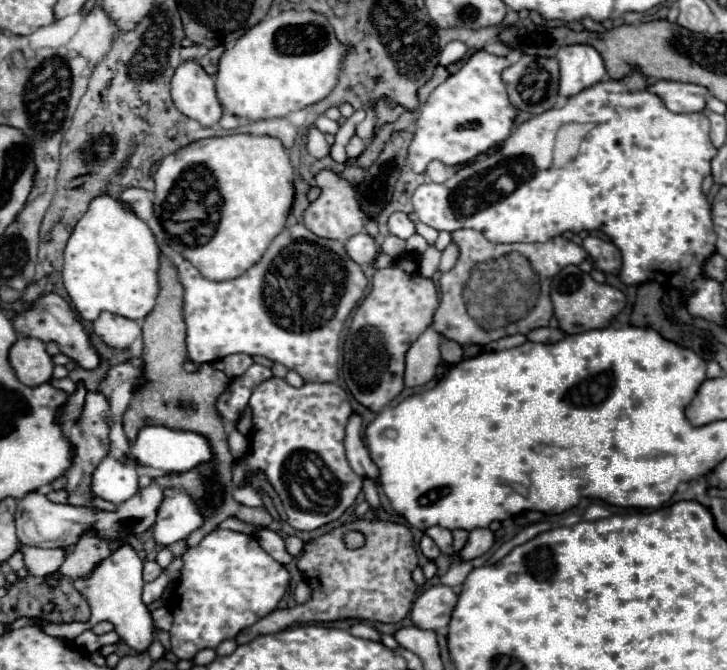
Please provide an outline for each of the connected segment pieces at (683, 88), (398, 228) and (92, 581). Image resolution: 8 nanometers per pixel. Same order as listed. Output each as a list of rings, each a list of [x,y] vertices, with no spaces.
[[[654,81],[648,85],[648,91],[658,95],[672,113],[704,111],[704,103],[710,97],[706,87],[678,81]]]
[[[392,213],[388,219],[388,231],[400,239],[408,239],[416,233],[414,223],[408,219],[406,213]]]
[[[122,543],[116,551],[112,551],[110,557],[102,559],[88,577],[78,577],[72,579],[74,589],[90,603],[91,617],[88,622],[74,623],[58,623],[58,625],[46,625],[42,627],[48,635],[60,637],[60,639],[68,639],[74,641],[78,635],[85,630],[91,629],[100,621],[110,621],[114,623],[114,631],[120,635],[120,639],[130,645],[134,651],[144,651],[152,639],[154,639],[154,627],[152,627],[152,619],[150,613],[146,609],[146,605],[142,603],[140,595],[142,595],[142,559],[136,555],[134,547],[130,543]]]

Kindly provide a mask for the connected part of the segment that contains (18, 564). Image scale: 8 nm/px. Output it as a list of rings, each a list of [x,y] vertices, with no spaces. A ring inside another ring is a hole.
[[[20,548],[8,559],[7,564],[20,578],[24,578],[28,574]]]

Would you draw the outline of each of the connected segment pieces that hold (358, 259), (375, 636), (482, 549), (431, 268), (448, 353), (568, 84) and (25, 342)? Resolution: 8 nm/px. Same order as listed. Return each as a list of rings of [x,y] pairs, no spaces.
[[[358,233],[358,235],[350,237],[350,241],[344,243],[344,249],[346,249],[348,257],[358,265],[372,263],[376,257],[376,243],[366,233]]]
[[[358,623],[350,629],[350,633],[354,637],[362,637],[362,639],[370,639],[370,641],[380,641],[380,633],[372,627],[372,625],[366,625],[366,623]]]
[[[472,529],[464,549],[458,553],[462,561],[470,561],[482,557],[494,545],[494,533],[490,529]]]
[[[430,245],[430,247],[426,249],[426,253],[420,255],[418,269],[420,269],[420,273],[422,273],[424,277],[432,277],[432,275],[438,271],[438,263],[440,263],[440,251],[438,251],[434,245]]]
[[[444,341],[440,351],[442,351],[442,361],[446,365],[450,365],[450,367],[462,361],[462,347],[458,343],[454,343],[454,341]]]
[[[564,45],[556,55],[560,63],[560,95],[572,97],[602,81],[606,69],[592,45]]]
[[[20,337],[20,339],[10,347],[10,351],[8,351],[8,361],[10,361],[10,365],[12,365],[14,373],[16,373],[16,377],[18,377],[24,385],[30,385],[30,387],[42,385],[42,383],[46,383],[46,381],[52,377],[52,369],[54,369],[52,359],[50,359],[50,355],[46,353],[46,345],[44,345],[42,341],[38,341],[38,339]]]

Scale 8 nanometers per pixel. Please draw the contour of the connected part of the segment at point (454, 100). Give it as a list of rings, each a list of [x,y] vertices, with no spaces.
[[[476,51],[458,73],[450,75],[430,93],[428,101],[418,111],[416,133],[408,149],[408,165],[416,173],[424,173],[426,165],[434,159],[450,167],[466,163],[476,155],[502,145],[506,137],[510,137],[516,109],[510,105],[500,77],[508,65],[506,57]]]

